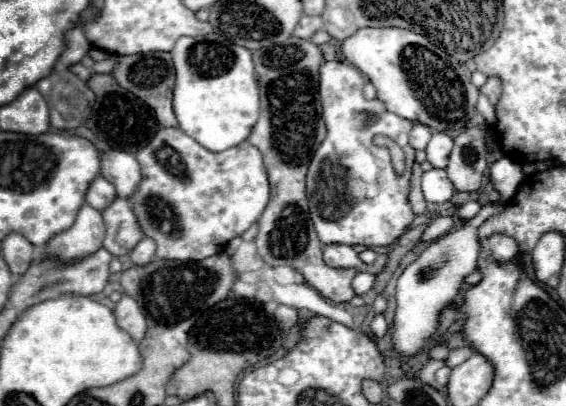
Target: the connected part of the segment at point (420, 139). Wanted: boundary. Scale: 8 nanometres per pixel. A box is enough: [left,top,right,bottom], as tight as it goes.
[409,124,433,150]

